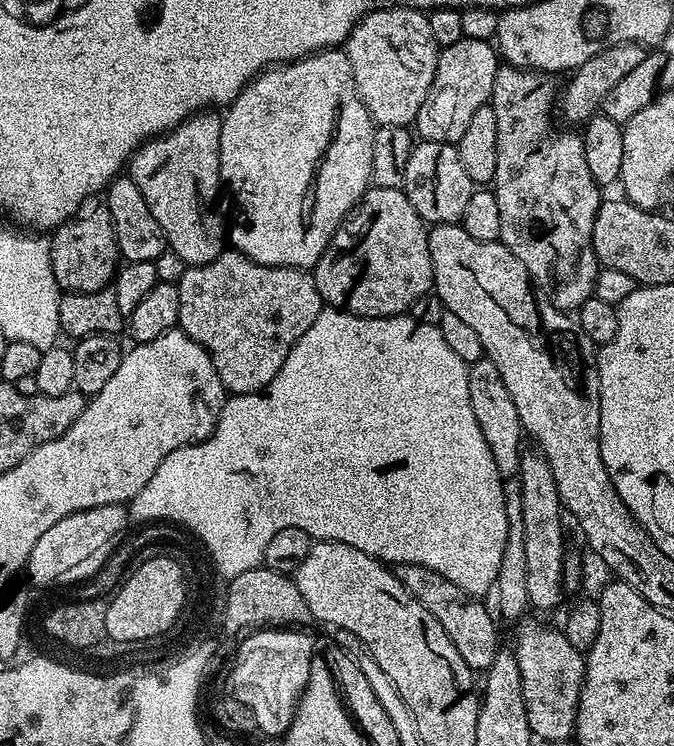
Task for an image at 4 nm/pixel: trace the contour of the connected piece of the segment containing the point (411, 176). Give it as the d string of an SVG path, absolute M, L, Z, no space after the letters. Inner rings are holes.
M420 140L410 154L404 171L404 193L410 198L410 206L418 210L429 225L459 224L466 206L470 203L474 185L466 166L462 166L459 147L455 144Z

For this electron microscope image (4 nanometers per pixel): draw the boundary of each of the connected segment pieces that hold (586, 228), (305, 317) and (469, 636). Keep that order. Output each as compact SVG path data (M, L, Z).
M501 63L500 69L494 78L494 90L492 91L491 106L494 110L496 121L498 122L498 170L494 181L494 191L498 198L498 214L502 217L502 230L500 231L499 243L504 244L522 266L526 266L532 283L542 293L543 299L550 301L555 308L561 312L569 314L575 313L577 308L582 306L596 291L596 279L601 270L600 259L596 256L596 251L592 245L592 235L594 234L594 218L598 214L602 203L601 185L597 184L594 174L590 174L590 166L586 166L586 150L584 149L584 138L579 131L563 132L560 128L552 125L552 107L558 104L558 88L551 75L546 72L534 72L530 68L515 68L513 64Z
M235 250L218 254L214 262L185 267L179 285L179 331L194 338L194 342L208 351L225 393L233 396L250 394L266 387L274 374L282 370L282 362L286 362L286 354L290 354L294 342L298 342L298 338L314 326L314 318L318 318L325 307L324 299L318 294L316 277L311 271L266 266Z
M408 563L397 565L394 571L396 577L406 586L406 590L414 595L414 598L418 598L430 614L438 618L439 625L453 642L454 648L461 654L468 668L474 672L487 671L493 664L500 645L494 622L480 604L482 602L472 601L460 587L450 582L448 578L442 577L437 571L430 570L429 567Z

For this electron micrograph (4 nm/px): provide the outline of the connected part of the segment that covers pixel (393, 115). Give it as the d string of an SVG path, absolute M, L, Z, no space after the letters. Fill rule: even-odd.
M383 8L364 16L352 29L346 41L350 70L354 70L358 94L377 125L408 126L415 121L418 110L422 110L422 102L426 102L430 94L438 70L440 49L440 45L434 42L427 15L418 8Z

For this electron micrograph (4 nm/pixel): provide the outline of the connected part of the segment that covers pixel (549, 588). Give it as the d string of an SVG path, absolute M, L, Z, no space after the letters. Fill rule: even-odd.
M525 451L520 458L520 493L522 494L522 526L526 546L526 594L535 608L556 608L564 587L564 528L560 525L562 505L554 474L539 451Z

